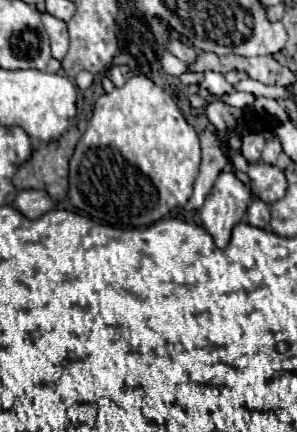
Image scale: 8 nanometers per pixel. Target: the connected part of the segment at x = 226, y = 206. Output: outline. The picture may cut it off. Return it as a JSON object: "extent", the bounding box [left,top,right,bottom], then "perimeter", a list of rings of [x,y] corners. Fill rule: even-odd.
{"extent":[201,172,251,248],"perimeter":[[[233,172],[219,174],[201,208],[201,222],[213,236],[217,248],[225,248],[229,244],[233,228],[245,220],[251,200],[251,190],[241,180],[237,180]]]}

